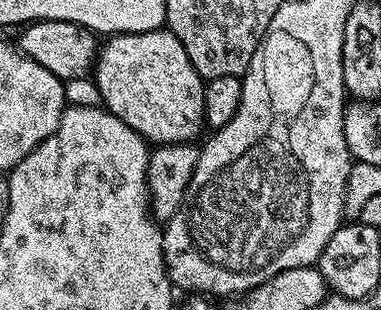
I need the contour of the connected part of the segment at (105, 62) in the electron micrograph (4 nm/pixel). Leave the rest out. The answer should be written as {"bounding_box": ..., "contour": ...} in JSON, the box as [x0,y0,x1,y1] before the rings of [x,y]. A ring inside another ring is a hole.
{"bounding_box":[93,32,205,146],"contour":[[[152,32],[150,34],[117,34],[108,37],[95,60],[93,77],[99,89],[99,101],[111,114],[115,114],[133,132],[151,144],[168,146],[174,142],[196,141],[202,130],[205,130],[205,79],[193,68],[189,52],[182,49],[181,40],[170,32]]]}

